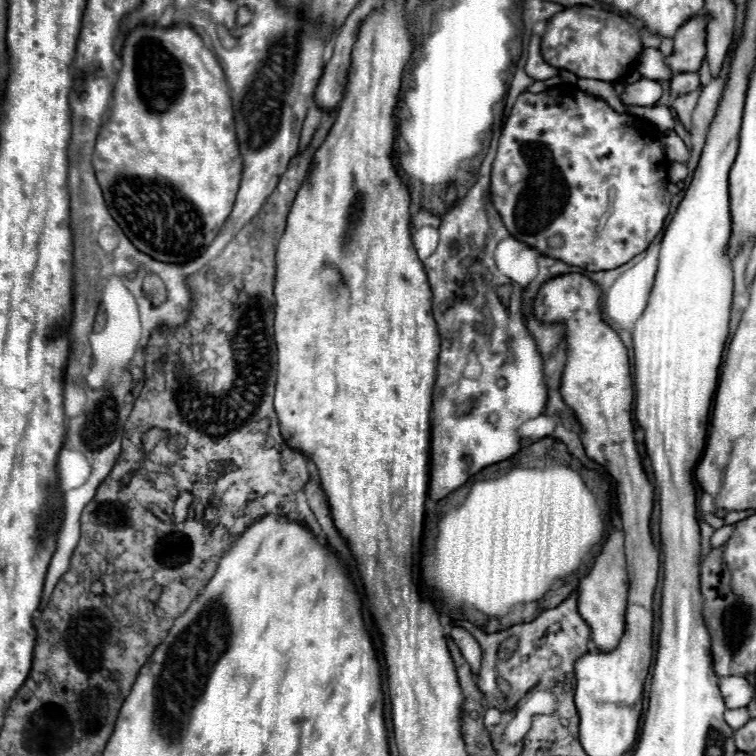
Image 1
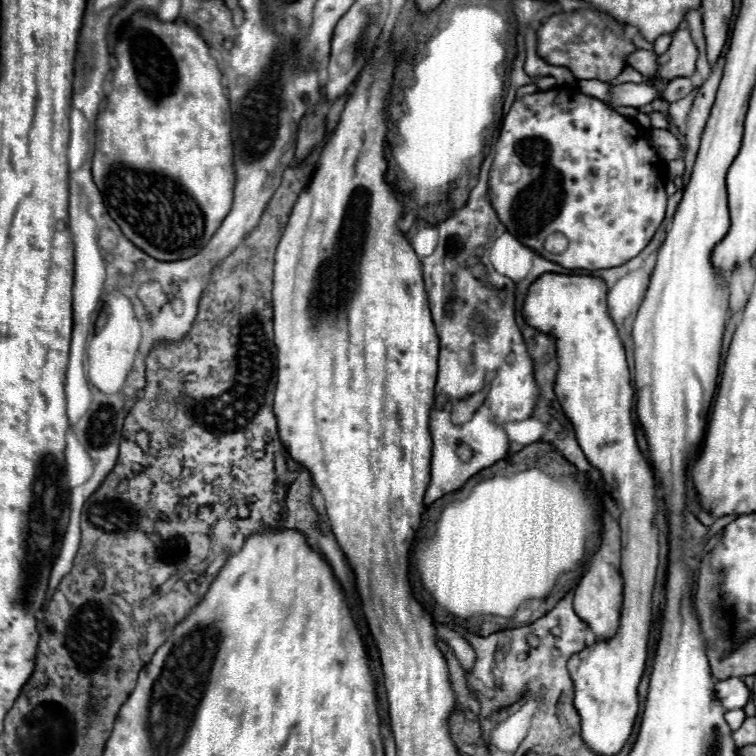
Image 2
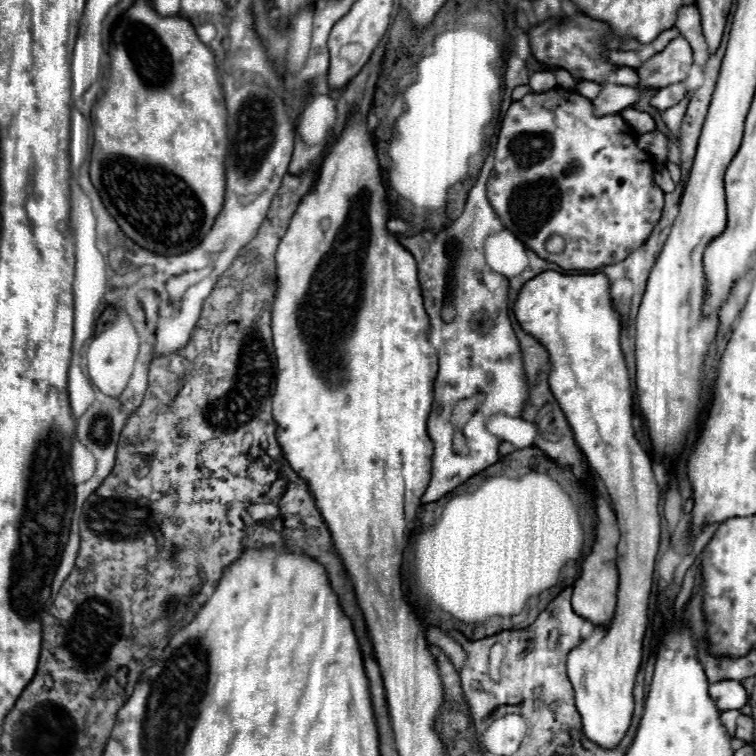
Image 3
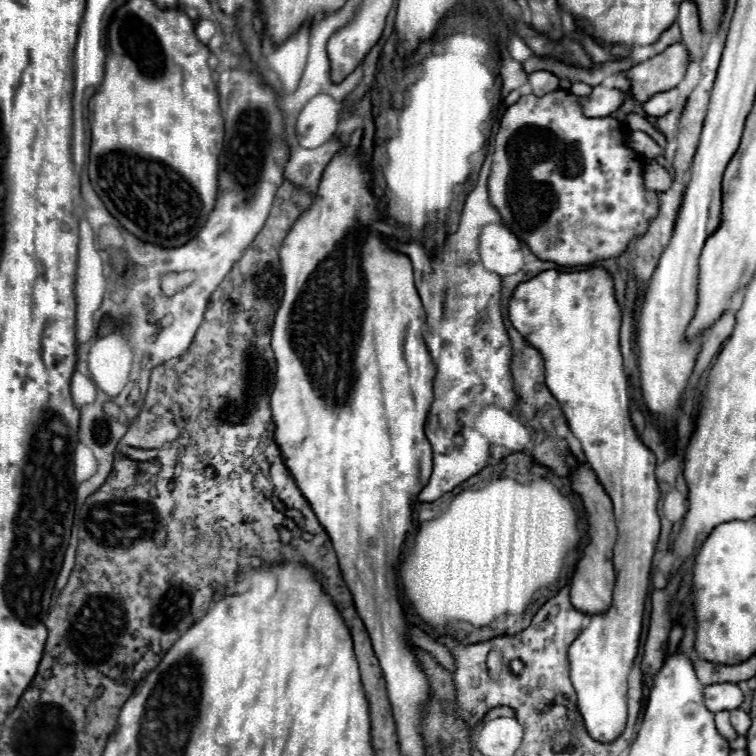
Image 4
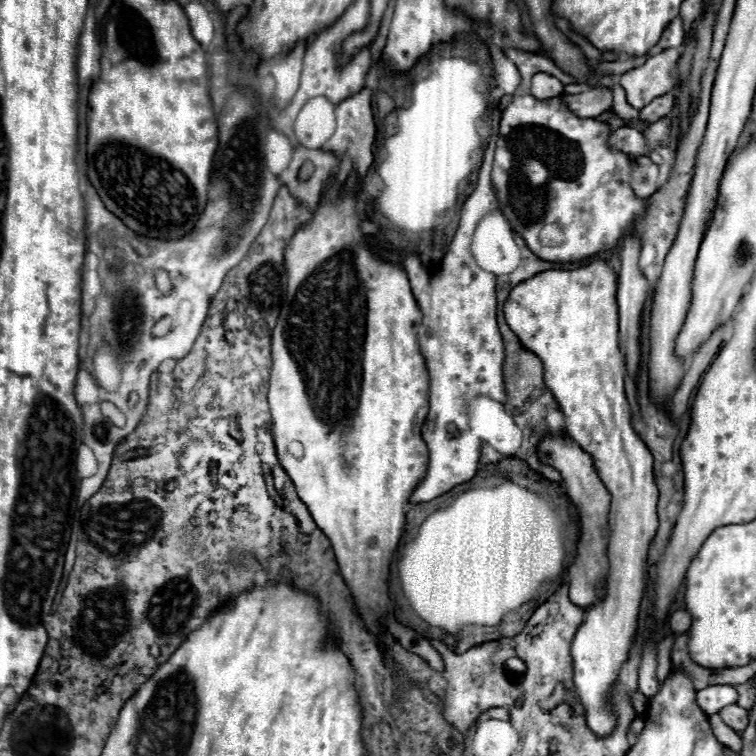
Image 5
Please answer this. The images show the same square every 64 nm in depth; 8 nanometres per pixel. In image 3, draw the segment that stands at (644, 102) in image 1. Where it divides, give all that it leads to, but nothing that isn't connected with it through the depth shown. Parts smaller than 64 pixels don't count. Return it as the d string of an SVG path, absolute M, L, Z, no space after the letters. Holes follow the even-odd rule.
M604 84L600 94L592 100L596 116L606 116L606 114L616 114L624 110L626 106L638 102L642 98L642 90L636 86L612 86Z

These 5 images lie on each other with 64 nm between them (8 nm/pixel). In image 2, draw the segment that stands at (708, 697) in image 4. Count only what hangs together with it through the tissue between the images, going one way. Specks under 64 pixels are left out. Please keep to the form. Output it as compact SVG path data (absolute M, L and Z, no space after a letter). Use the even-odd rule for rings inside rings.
M728 678L728 680L718 680L714 684L714 692L720 700L720 704L724 706L724 710L736 710L736 708L744 708L750 692L746 688L746 684L740 678Z

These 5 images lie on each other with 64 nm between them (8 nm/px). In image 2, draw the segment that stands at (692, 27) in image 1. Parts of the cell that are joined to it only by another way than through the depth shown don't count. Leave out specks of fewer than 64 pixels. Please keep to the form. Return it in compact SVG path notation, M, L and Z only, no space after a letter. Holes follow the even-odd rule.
M678 28L674 32L670 48L656 58L658 72L656 76L650 76L648 82L670 82L676 78L688 78L696 68L696 58L698 50L690 38L688 28Z

